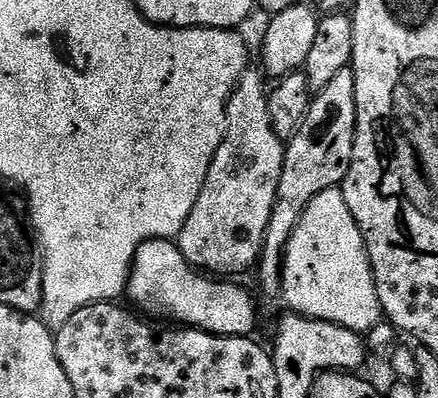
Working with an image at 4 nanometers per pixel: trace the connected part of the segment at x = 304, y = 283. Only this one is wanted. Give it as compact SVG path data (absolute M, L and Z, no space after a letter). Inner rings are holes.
M339 187L322 190L322 194L318 194L310 206L306 206L284 251L282 300L292 307L289 309L295 315L334 322L361 334L367 334L375 324L381 323L378 290L374 286L372 263L364 245L364 235L362 230L358 230L358 222L354 222L354 214L350 214L350 206L346 206L346 198Z

